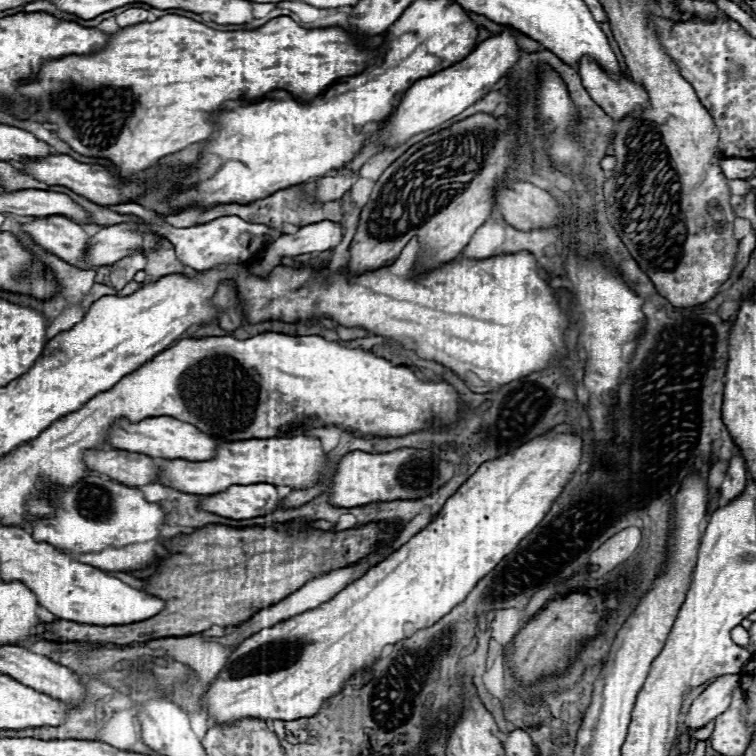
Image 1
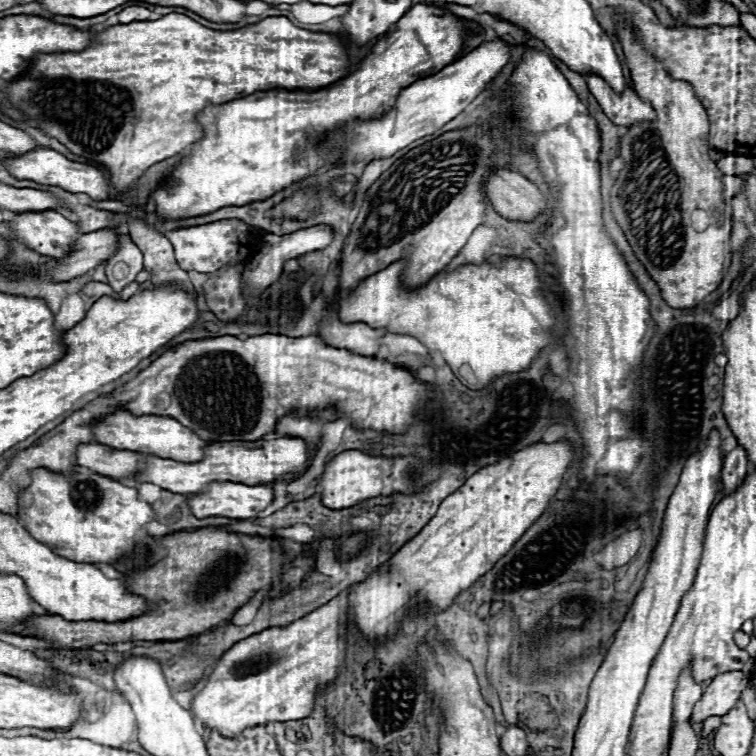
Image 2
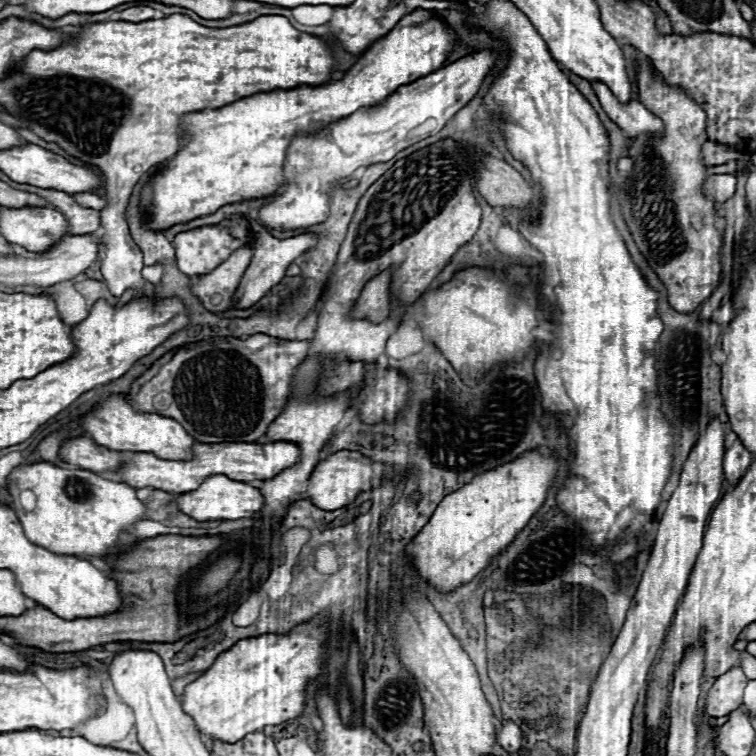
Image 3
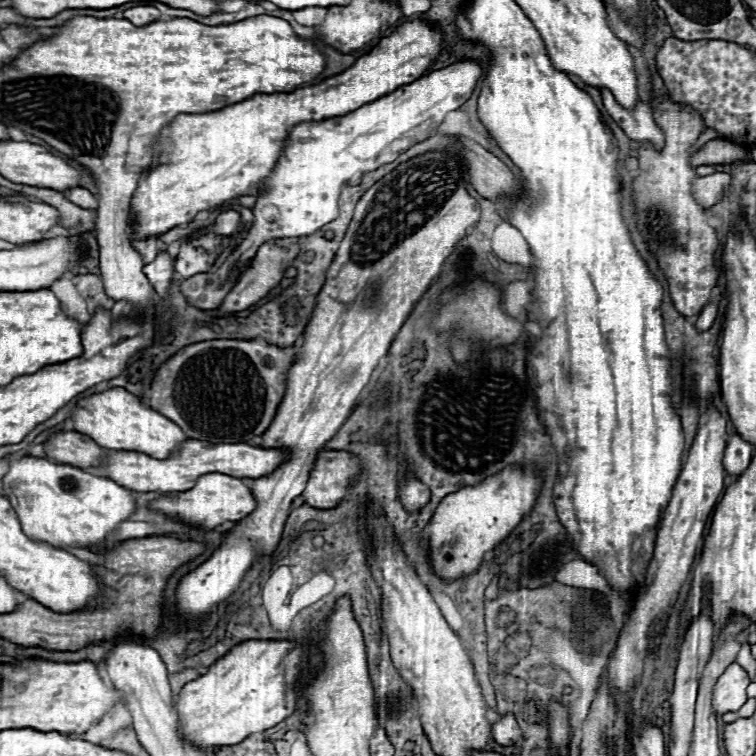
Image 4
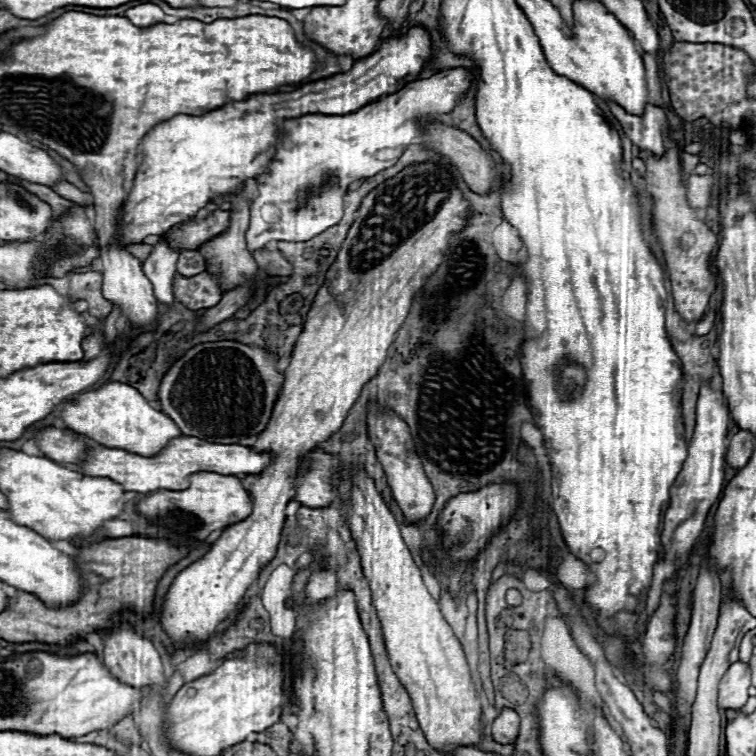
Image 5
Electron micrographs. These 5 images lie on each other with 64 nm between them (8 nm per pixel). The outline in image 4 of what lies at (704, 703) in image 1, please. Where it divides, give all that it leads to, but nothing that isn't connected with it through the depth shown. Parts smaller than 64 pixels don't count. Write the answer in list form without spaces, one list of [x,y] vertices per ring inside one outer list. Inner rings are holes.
[[[730,664],[726,672],[714,686],[712,708],[716,714],[738,712],[740,706],[746,702],[746,688],[750,684],[748,672],[740,664]]]

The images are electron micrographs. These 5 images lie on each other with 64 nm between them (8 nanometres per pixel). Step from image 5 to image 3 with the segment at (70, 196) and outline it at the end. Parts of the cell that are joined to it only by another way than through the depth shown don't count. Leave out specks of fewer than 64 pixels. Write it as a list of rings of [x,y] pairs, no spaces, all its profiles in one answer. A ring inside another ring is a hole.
[[[76,192],[76,194],[72,194],[72,196],[74,196],[74,200],[76,200],[80,206],[84,206],[84,208],[100,210],[100,208],[104,208],[104,204],[106,204],[100,196],[96,196],[96,194],[92,194],[92,192]]]

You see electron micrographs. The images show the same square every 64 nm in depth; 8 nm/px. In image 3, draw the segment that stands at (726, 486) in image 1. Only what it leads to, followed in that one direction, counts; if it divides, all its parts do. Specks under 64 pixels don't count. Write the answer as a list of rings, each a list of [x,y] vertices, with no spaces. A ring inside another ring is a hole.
[[[736,440],[724,454],[724,476],[730,482],[730,486],[734,486],[744,476],[750,464],[752,464],[752,454],[746,450],[746,446],[740,440]]]

